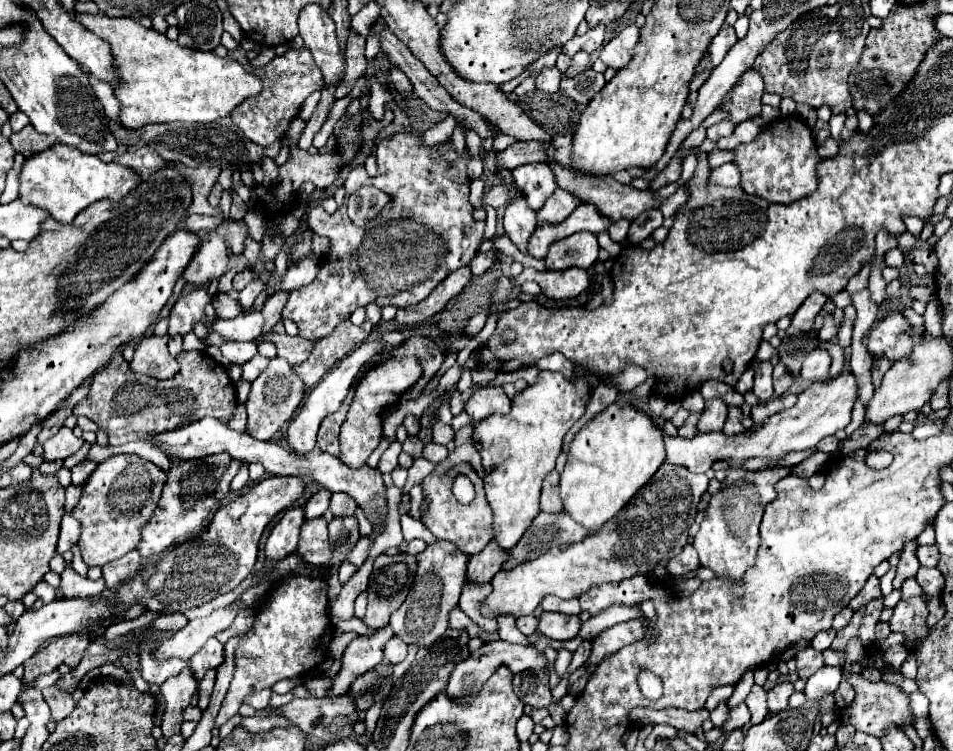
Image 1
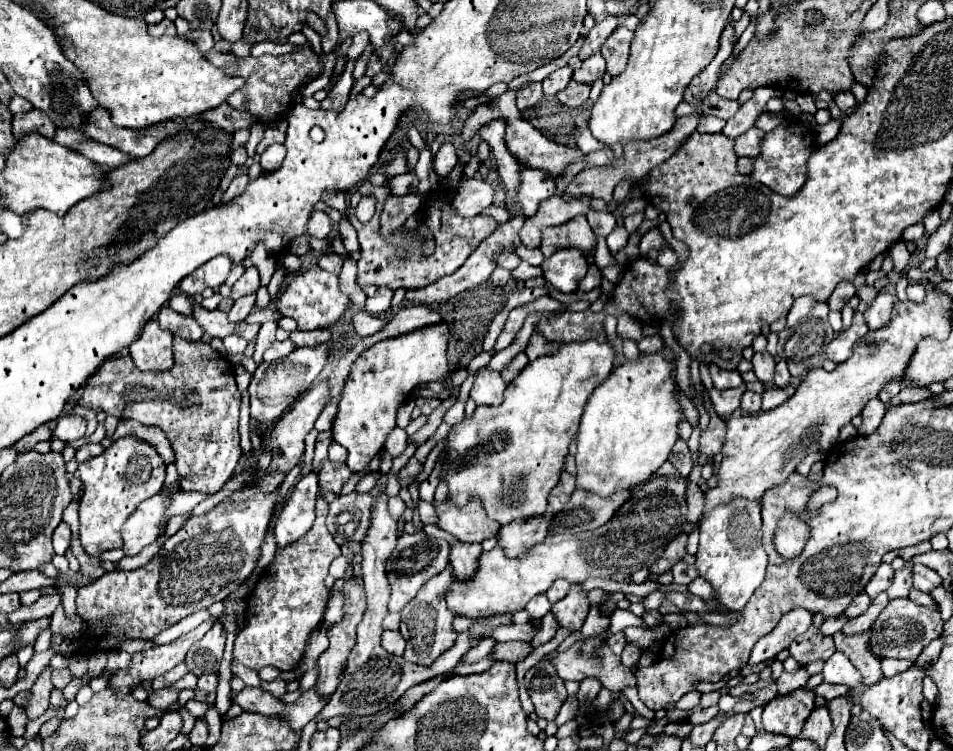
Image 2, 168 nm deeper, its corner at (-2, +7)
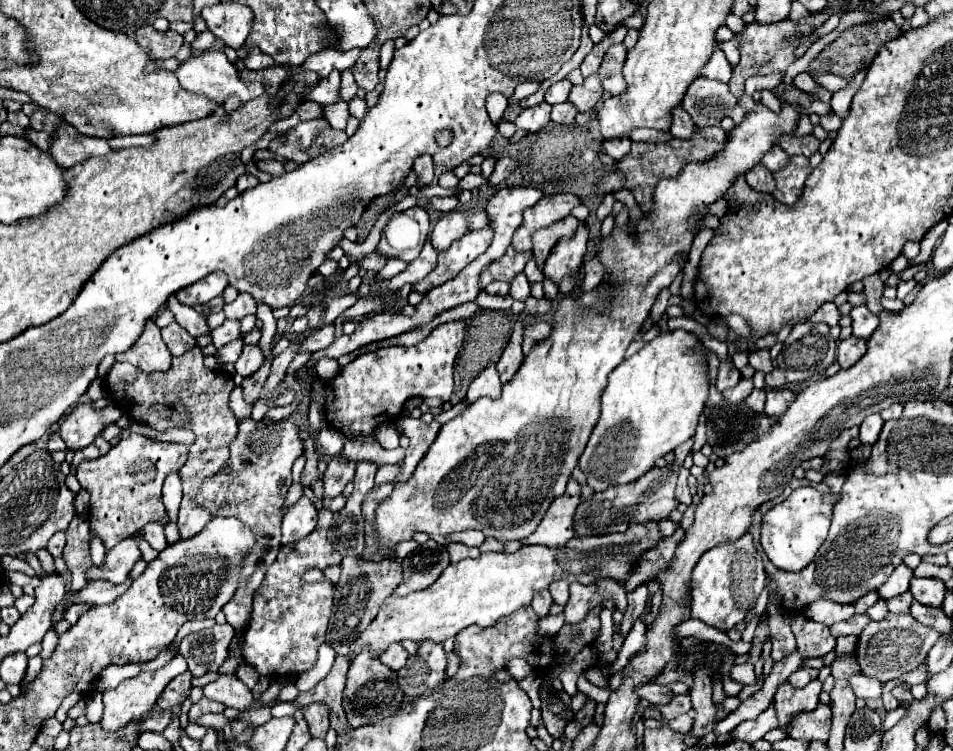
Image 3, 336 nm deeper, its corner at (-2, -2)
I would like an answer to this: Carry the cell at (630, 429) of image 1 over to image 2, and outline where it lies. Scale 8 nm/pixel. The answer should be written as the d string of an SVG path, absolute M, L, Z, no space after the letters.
M668 348L660 354L626 360L592 392L576 434L576 486L580 490L610 498L620 490L644 484L668 460L678 440L678 420L684 416L682 406L672 396L670 360Z

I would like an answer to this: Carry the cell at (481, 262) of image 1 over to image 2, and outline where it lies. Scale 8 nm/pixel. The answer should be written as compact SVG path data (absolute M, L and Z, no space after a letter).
M500 252L500 254L496 254L496 258L494 258L494 264L502 266L502 268L506 268L506 270L514 270L520 262L522 262L522 260L520 260L514 252Z

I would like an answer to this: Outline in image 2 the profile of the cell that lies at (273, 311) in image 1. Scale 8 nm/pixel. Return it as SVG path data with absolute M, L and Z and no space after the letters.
M266 322L266 324L260 326L260 332L258 332L258 336L256 336L256 350L254 350L254 362L256 362L256 364L262 362L264 350L274 342L276 330L278 330L276 322Z

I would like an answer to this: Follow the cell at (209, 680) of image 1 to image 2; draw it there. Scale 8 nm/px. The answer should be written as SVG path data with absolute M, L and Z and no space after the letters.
M204 674L204 676L200 676L194 698L200 700L200 702L206 702L206 704L214 704L216 684L218 684L218 676L216 674Z

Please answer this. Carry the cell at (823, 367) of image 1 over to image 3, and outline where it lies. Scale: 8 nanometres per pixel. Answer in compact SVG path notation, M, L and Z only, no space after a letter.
M854 335L850 339L838 343L836 361L842 365L842 369L852 367L866 353L866 343L868 343L866 339L860 339L860 337L854 337Z

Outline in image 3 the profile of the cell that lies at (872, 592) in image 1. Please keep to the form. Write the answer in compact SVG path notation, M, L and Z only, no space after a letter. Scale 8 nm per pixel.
M900 565L896 567L896 571L890 575L890 579L878 589L880 591L880 597L882 599L890 599L890 597L896 597L896 595L902 595L908 591L910 587L910 581L914 577L914 571L906 565Z

